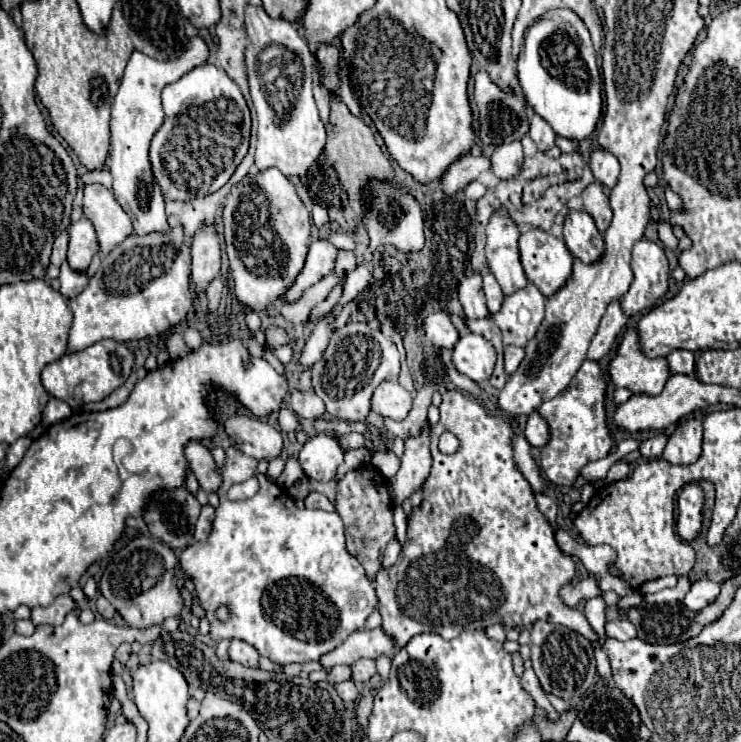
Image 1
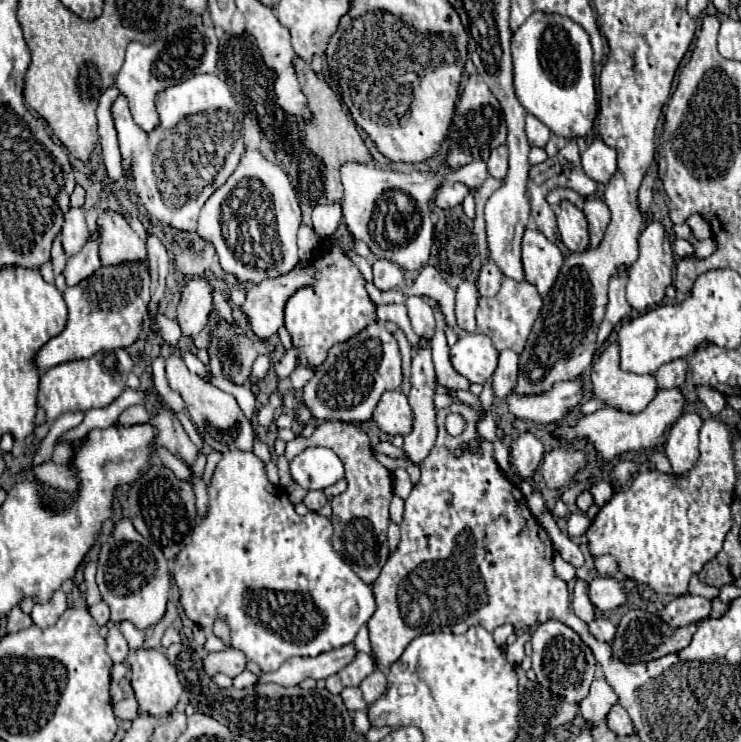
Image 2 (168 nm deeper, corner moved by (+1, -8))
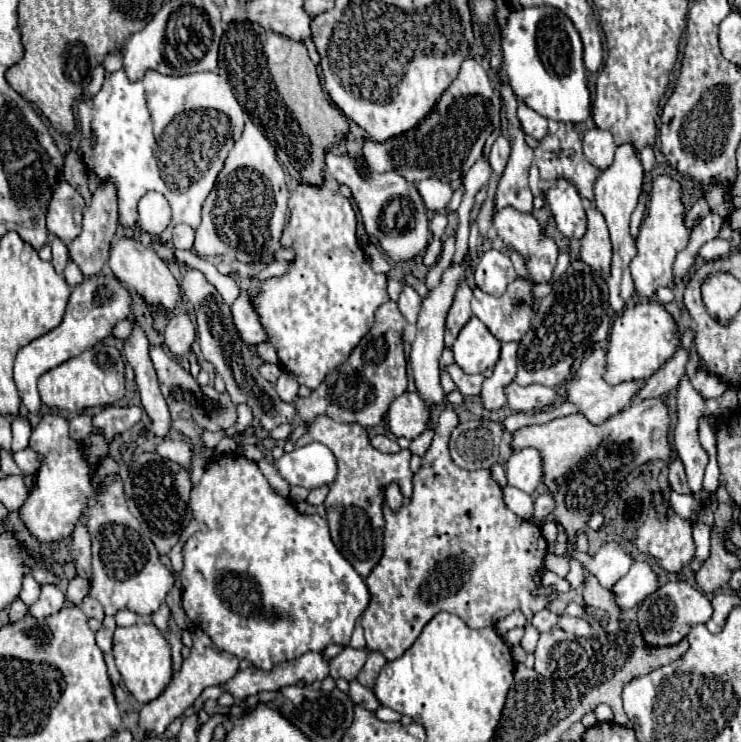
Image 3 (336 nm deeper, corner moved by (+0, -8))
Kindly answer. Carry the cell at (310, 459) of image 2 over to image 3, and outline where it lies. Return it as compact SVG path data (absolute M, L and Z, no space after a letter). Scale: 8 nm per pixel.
M308 443L284 453L274 467L290 483L306 489L330 485L336 479L338 465L332 451L322 443Z

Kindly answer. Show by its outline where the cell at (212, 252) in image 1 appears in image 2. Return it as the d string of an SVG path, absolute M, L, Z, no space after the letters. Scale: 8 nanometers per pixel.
M205 277L191 279L183 293L177 307L177 321L185 337L197 335L201 329L207 327L209 315L213 313L213 287Z

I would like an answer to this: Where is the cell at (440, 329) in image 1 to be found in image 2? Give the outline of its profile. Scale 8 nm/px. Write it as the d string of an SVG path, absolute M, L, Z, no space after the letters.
M409 297L407 299L407 311L409 311L409 319L411 319L411 325L413 325L413 331L419 337L431 339L433 333L435 333L435 327L437 327L433 309L421 297Z

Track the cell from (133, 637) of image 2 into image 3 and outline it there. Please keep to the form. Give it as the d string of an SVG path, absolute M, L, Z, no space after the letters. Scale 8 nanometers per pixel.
M120 609L120 611L114 615L114 619L116 619L116 623L122 625L122 627L128 627L128 625L134 625L134 623L140 621L140 617L138 617L136 613L128 611L128 609Z

